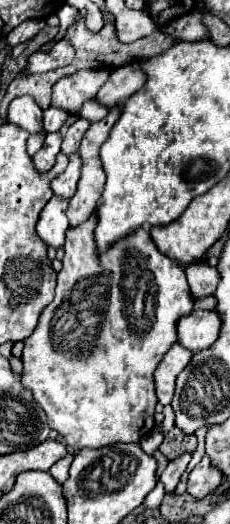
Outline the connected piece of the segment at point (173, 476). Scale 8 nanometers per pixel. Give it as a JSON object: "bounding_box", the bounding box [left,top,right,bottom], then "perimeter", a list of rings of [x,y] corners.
{"bounding_box":[160,452,192,494],"perimeter":[[[190,452],[180,454],[180,456],[178,456],[176,460],[172,460],[172,462],[168,464],[168,468],[160,474],[160,482],[164,484],[164,488],[166,488],[168,494],[174,492],[174,488],[176,488],[180,476],[182,476],[182,472],[186,470],[186,466],[188,466],[188,462],[190,462],[190,456],[192,456]]]}

